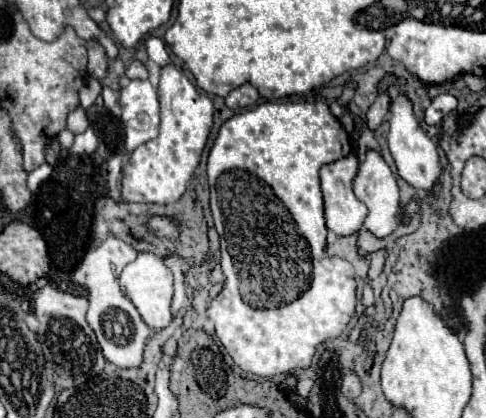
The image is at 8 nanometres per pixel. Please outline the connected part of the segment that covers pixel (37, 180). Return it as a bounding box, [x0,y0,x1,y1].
[27,164,51,194]

